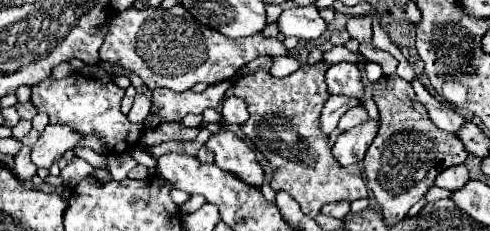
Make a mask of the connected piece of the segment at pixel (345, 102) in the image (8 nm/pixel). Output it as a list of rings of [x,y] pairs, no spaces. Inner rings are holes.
[[[329,97],[327,103],[325,103],[325,109],[323,109],[321,129],[323,129],[325,133],[331,133],[331,131],[337,127],[341,115],[343,115],[349,107],[359,105],[359,103],[361,103],[361,101],[359,101],[357,97]]]

